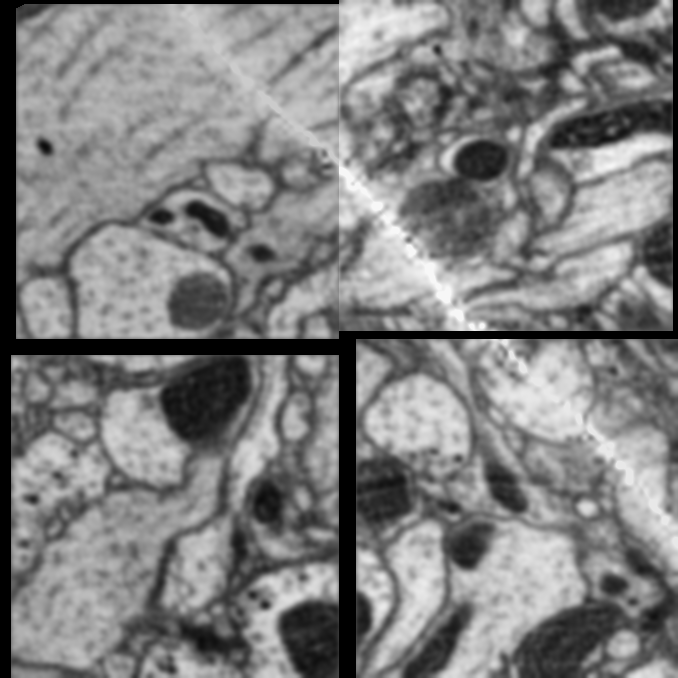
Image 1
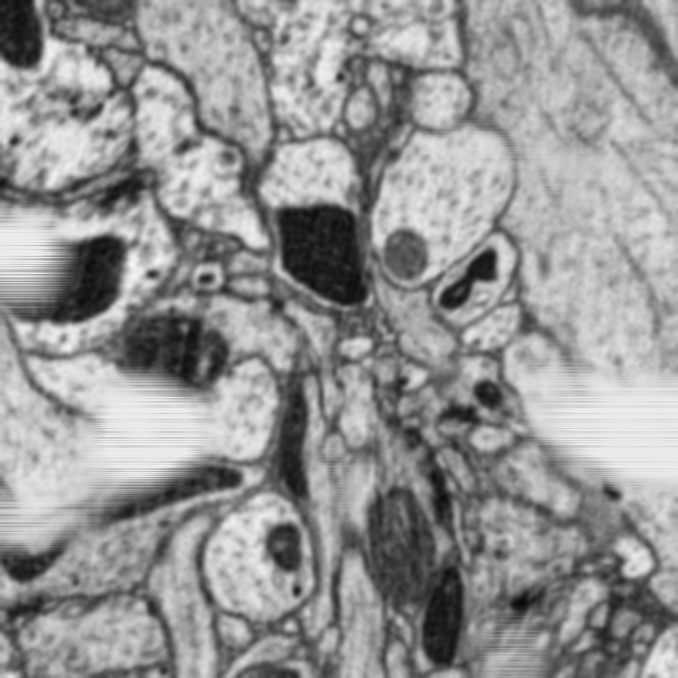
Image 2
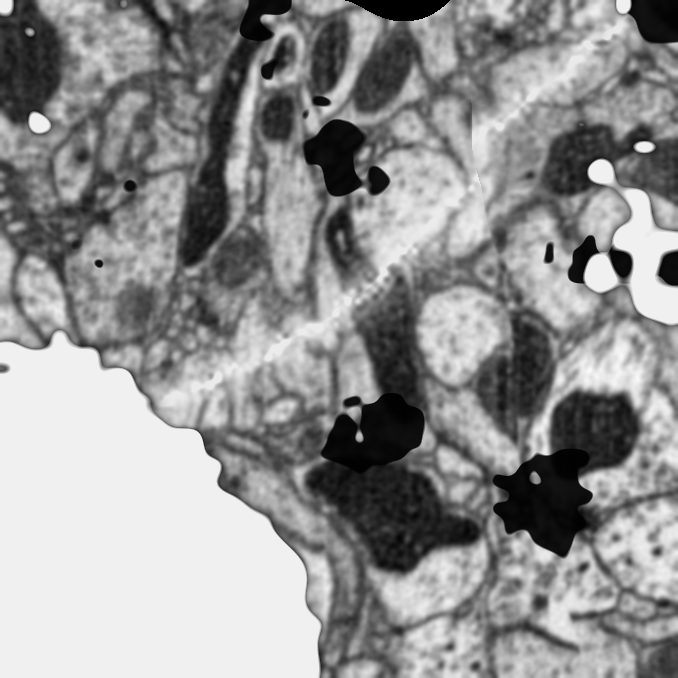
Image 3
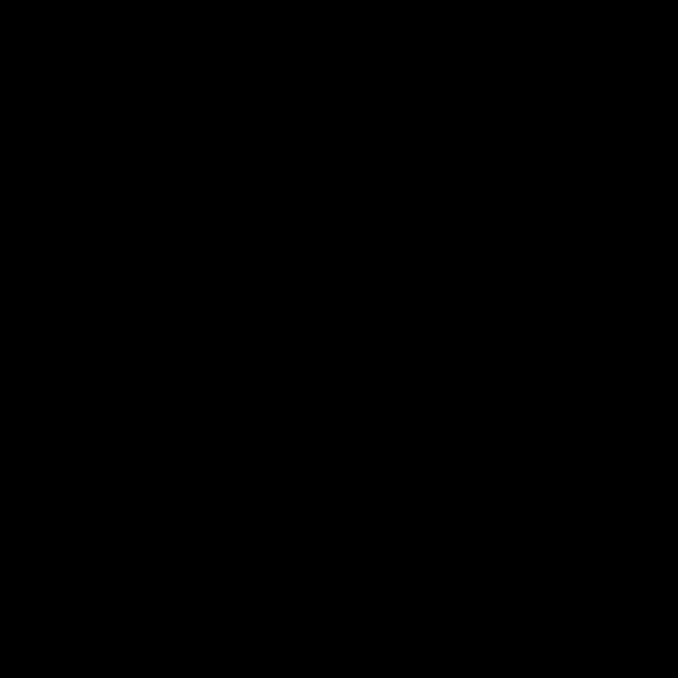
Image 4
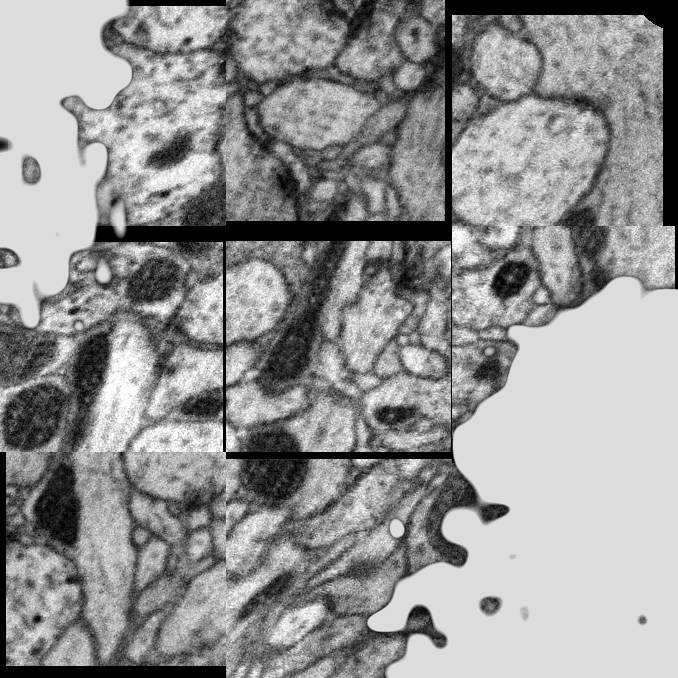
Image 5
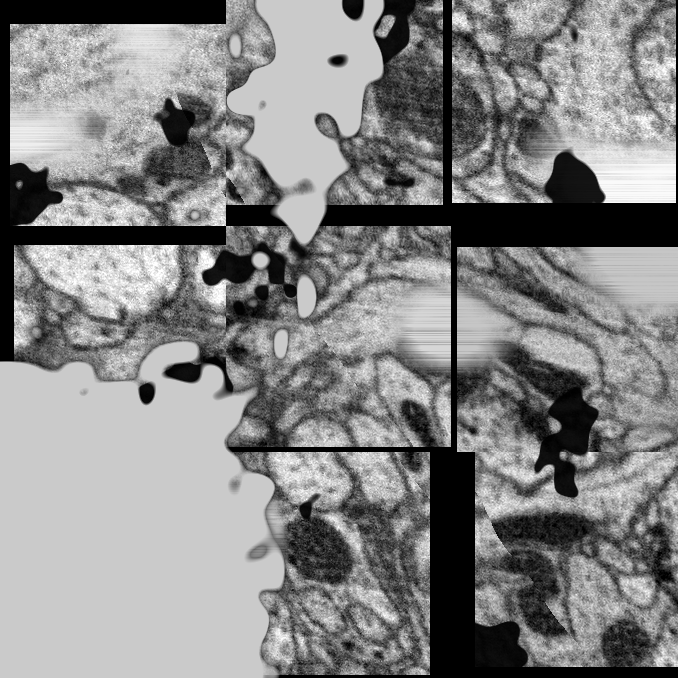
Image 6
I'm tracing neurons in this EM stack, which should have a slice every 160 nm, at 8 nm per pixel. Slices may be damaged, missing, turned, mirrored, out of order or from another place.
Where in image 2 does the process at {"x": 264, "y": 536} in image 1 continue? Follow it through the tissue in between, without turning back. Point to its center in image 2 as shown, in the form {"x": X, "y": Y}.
{"x": 246, "y": 263}

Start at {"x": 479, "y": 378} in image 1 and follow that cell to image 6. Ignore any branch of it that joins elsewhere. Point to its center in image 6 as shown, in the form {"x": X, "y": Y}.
{"x": 495, "y": 449}

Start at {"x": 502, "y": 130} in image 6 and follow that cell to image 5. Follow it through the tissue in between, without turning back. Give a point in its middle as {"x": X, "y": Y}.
{"x": 385, "y": 538}

